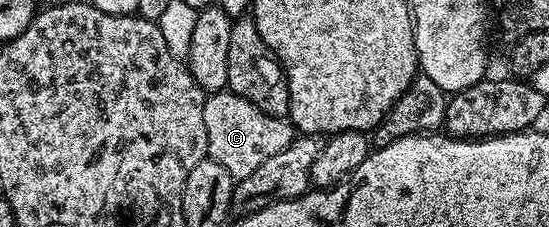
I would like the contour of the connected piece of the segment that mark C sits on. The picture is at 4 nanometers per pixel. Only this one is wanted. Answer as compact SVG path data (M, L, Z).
M228 89L218 90L206 97L203 124L207 124L208 157L213 158L215 164L223 164L223 168L227 168L227 172L231 172L231 176L235 180L251 176L251 172L255 172L255 168L259 168L259 164L264 164L270 156L275 156L275 152L283 152L283 148L287 148L287 144L291 144L291 140L295 136L295 127L288 117L271 116L267 112L255 108L255 104L251 104L251 100L243 100L243 96L234 94Z

